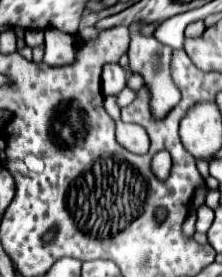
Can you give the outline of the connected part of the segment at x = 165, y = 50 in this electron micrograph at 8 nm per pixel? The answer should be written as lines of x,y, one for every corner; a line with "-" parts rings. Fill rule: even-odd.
131,24
131,46
129,46
129,70
131,74
139,74
143,78
143,86
149,90
149,108
153,118
165,118
165,114
175,108
181,100
181,92
177,90
173,78
171,78
171,54
173,50
161,42
157,42
151,36
141,36
139,34
141,24

